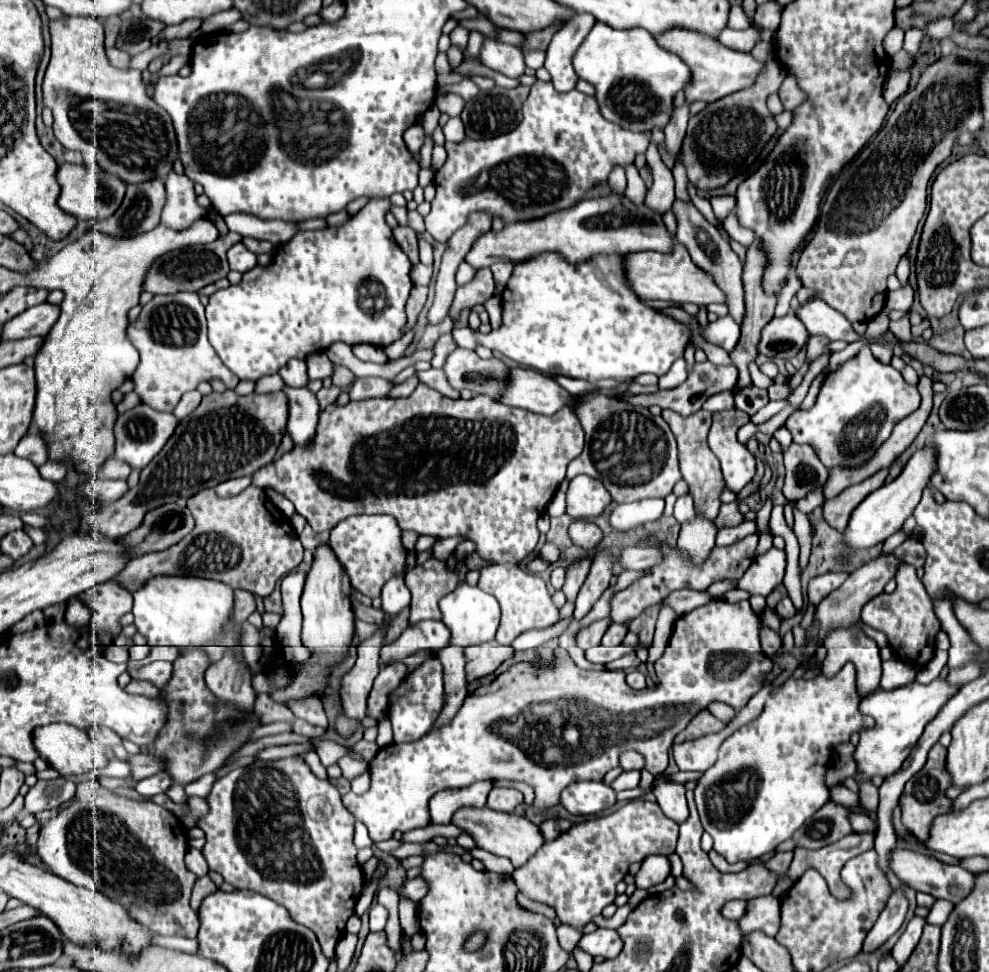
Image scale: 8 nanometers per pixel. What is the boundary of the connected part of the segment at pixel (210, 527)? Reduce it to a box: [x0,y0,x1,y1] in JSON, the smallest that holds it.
[111,486,303,596]

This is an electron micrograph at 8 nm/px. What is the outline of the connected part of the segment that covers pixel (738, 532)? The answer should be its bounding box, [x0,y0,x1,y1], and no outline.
[717,520,757,548]

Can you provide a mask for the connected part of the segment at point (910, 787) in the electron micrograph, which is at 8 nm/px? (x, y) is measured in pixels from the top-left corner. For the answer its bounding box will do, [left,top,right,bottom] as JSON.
[899,744,951,840]

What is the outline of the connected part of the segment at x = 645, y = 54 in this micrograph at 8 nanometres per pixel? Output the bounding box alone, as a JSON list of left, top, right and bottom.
[575,22,691,134]

